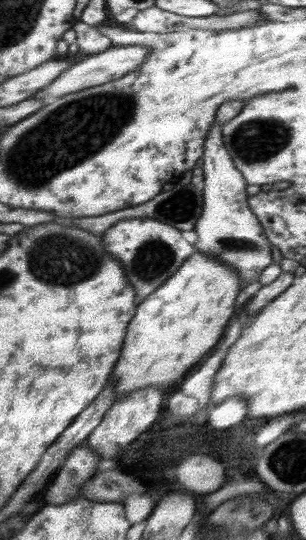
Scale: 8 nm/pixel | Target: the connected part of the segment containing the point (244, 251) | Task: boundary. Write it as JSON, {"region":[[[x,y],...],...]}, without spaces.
{"region":[[[214,121],[204,142],[204,154],[201,158],[204,170],[204,208],[194,226],[198,234],[196,251],[216,256],[239,272],[241,282],[253,284],[259,280],[263,268],[273,262],[272,244],[248,205],[248,195],[245,192],[248,184],[235,168],[231,155],[223,144],[221,131],[222,125]]]}

